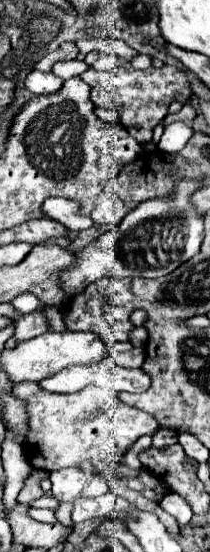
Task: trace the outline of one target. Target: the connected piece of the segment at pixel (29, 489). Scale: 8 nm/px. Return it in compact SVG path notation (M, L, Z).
M32 469L32 473L30 473L26 485L24 485L24 489L22 489L20 495L18 495L18 501L20 501L20 503L28 505L28 503L32 503L34 499L40 499L40 497L44 495L44 491L38 487L38 479L42 479L44 475L48 475L48 473L38 471L38 469Z

